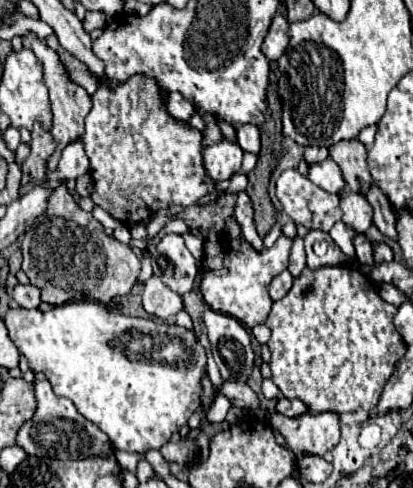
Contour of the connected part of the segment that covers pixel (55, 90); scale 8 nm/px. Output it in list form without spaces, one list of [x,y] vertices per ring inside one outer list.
[[[27,33],[25,36],[26,39],[31,42],[31,48],[35,52],[35,56],[43,62],[43,68],[45,68],[45,84],[49,88],[49,98],[51,98],[51,110],[53,110],[53,128],[51,128],[51,134],[57,142],[57,148],[53,152],[53,156],[49,158],[49,164],[47,168],[53,170],[57,168],[57,160],[61,160],[61,148],[65,148],[65,144],[69,144],[69,140],[83,140],[83,134],[85,134],[85,116],[89,114],[89,108],[91,108],[91,98],[87,96],[87,92],[73,84],[67,76],[65,76],[65,70],[59,62],[59,56],[47,48],[43,44],[43,40],[35,38],[33,33]]]

